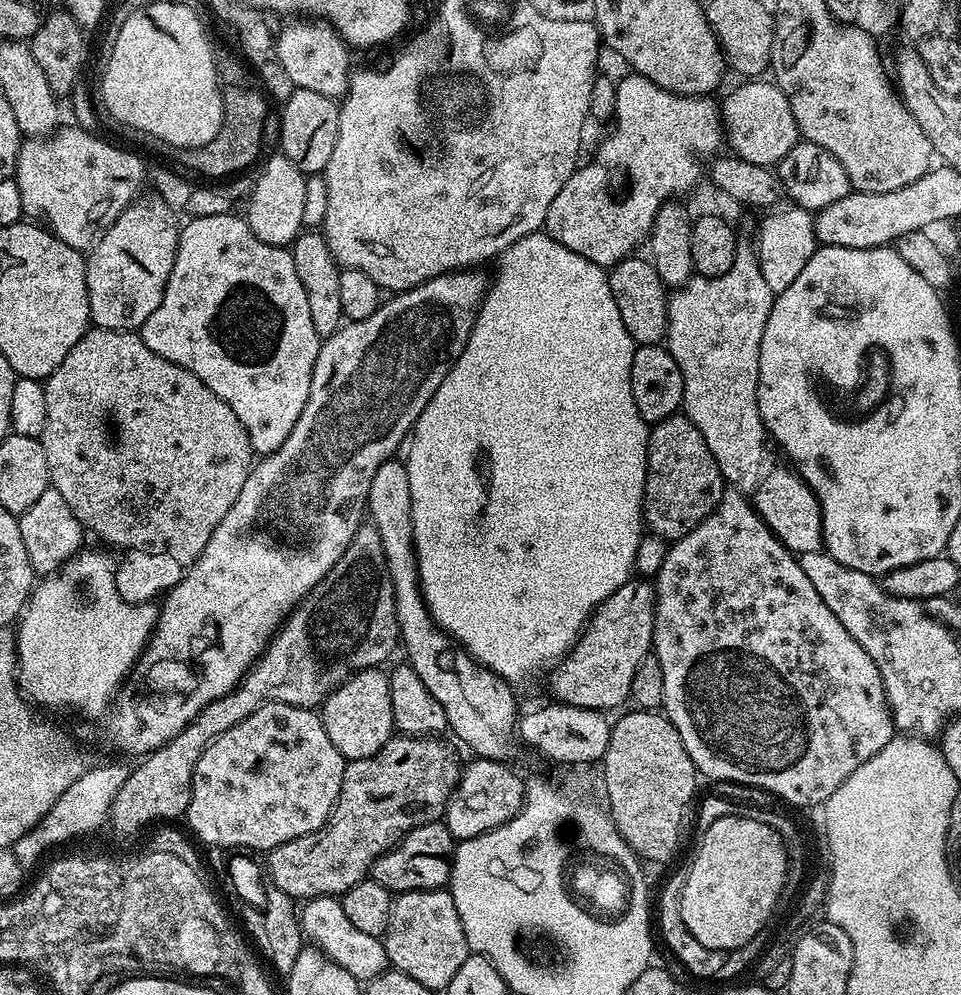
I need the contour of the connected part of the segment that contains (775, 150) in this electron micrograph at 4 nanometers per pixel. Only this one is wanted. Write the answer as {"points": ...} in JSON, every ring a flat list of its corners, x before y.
{"points":[[752,78,747,82,740,82,740,85,729,94,728,105,723,105,722,108,722,132,726,137,727,147,729,144,733,148,731,151,739,159,765,166,779,164,782,157,790,154,790,150,801,139,800,127,796,125,794,110,790,110,786,94,782,94,779,86,768,78]]}

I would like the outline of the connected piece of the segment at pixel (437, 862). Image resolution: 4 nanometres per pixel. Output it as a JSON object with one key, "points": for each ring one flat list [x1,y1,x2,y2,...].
{"points":[[440,820,418,826,407,832,396,847,383,852,372,863,370,879,393,894,444,888,452,879,452,854,456,851,457,843,447,824]]}

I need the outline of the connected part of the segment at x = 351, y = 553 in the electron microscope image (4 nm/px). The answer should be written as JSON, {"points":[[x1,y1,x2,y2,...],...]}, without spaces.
{"points":[[361,526,356,537,346,546,342,558,334,562,334,566,320,580,320,585,312,589,281,623,278,631,268,641,268,647,260,655,240,681,239,686,228,692,222,698,210,702,196,715,196,719,188,723,170,742,163,744,156,751,148,753,139,761,135,769,129,771,126,782,114,794,110,811,110,825,120,836,132,836,143,830,147,824,155,820,172,820,175,816,183,817,188,810,192,797,192,775,194,766,198,766,198,758,226,730,238,726,254,710,264,704,289,704,299,708,319,709,324,700,339,684,344,683,354,672,364,668,380,668,383,660,392,652,392,647,398,644,400,627,396,621,396,599,390,582,390,574,386,566,386,558,382,554,382,542,378,538,378,530,374,526]]}

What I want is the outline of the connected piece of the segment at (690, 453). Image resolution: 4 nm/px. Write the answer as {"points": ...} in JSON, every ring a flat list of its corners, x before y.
{"points":[[677,414,651,425,648,433,648,469,644,487,643,518,643,523,651,535,671,542,690,534,690,530,697,528,718,506,724,491,724,475,718,470,718,462,714,462,714,454,710,454,710,446,706,446,706,438,698,434,698,426,694,426,694,422,690,422,683,414]]}

